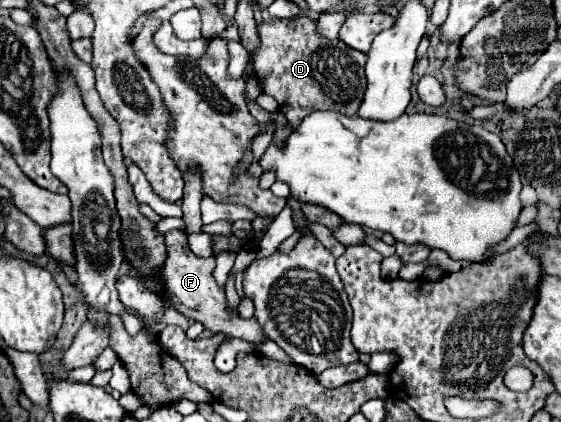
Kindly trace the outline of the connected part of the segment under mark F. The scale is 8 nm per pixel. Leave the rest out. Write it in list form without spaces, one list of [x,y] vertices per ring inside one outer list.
[[[180,229],[168,231],[166,233],[166,261],[162,263],[160,271],[158,271],[158,279],[162,281],[162,289],[164,289],[164,297],[166,301],[184,317],[200,321],[206,329],[210,329],[212,333],[224,333],[228,337],[240,337],[244,341],[250,343],[260,343],[264,339],[262,327],[258,325],[258,321],[252,319],[242,319],[236,317],[228,311],[226,307],[226,297],[224,297],[224,289],[216,285],[212,271],[216,267],[214,257],[202,259],[194,253],[190,253],[190,247],[186,245],[186,233]]]

